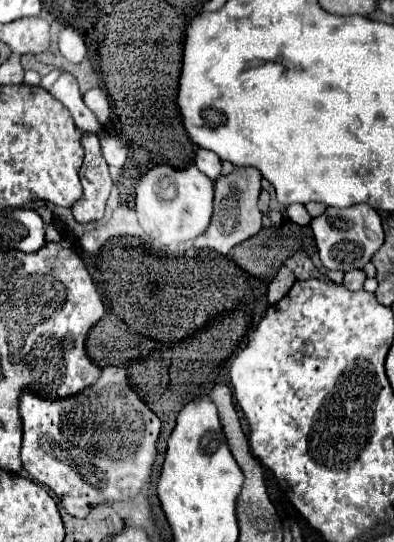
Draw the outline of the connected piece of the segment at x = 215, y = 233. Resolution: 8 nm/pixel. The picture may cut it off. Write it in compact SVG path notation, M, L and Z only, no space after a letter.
M237 167L233 173L219 175L215 179L215 201L213 201L215 215L213 215L207 231L203 235L199 235L199 239L193 241L197 249L207 247L207 249L215 249L215 251L227 255L231 247L253 237L261 229L263 213L257 207L257 199L261 193L261 179L263 177L261 177L259 169L255 169L255 167Z

